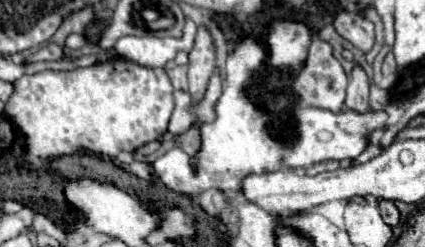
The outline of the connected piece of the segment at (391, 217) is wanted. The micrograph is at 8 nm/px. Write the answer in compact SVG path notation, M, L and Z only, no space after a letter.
M381 200L379 210L381 210L381 218L385 224L389 224L389 226L399 224L399 210L395 208L395 204L391 200Z

